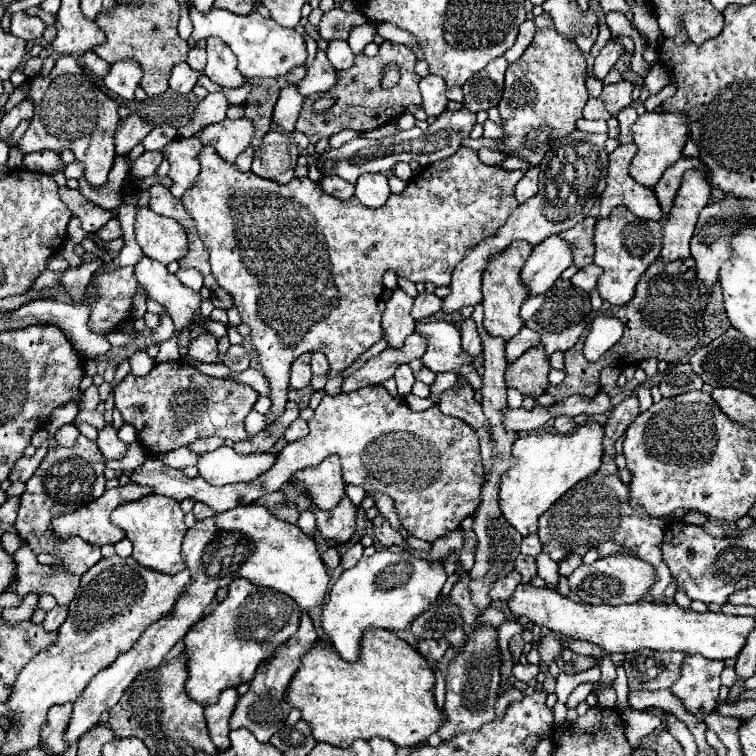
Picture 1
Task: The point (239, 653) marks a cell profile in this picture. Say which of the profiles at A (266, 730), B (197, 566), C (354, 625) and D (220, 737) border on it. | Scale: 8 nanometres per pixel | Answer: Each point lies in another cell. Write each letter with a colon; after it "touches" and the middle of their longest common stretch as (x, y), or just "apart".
A: touches (277, 647)
B: touches (267, 587)
C: apart
D: touches (219, 695)

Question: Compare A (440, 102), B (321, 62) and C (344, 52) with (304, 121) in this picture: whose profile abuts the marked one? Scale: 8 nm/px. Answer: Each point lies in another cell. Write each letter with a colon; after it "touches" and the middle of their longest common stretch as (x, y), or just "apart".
A: touches (420, 92)
B: touches (335, 81)
C: touches (350, 66)

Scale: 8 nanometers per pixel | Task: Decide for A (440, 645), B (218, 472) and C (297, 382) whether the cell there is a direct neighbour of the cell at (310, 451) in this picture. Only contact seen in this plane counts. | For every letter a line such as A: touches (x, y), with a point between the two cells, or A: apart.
A: apart
B: touches (239, 481)
C: apart

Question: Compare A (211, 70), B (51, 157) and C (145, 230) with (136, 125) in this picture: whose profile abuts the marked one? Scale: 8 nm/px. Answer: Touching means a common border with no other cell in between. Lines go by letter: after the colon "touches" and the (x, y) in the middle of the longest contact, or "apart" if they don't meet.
A: apart
B: apart
C: apart

